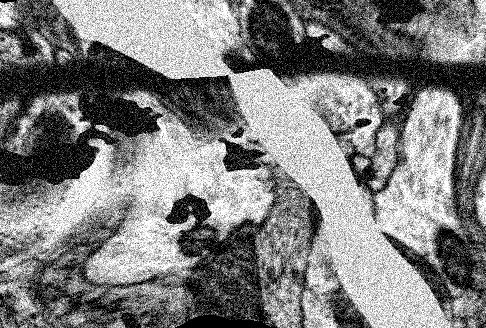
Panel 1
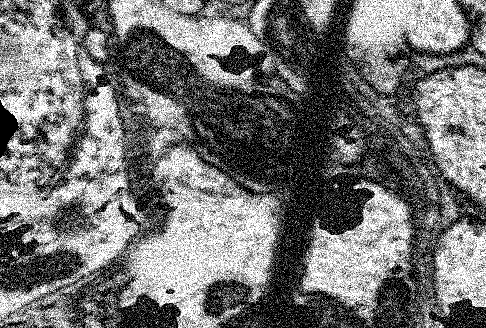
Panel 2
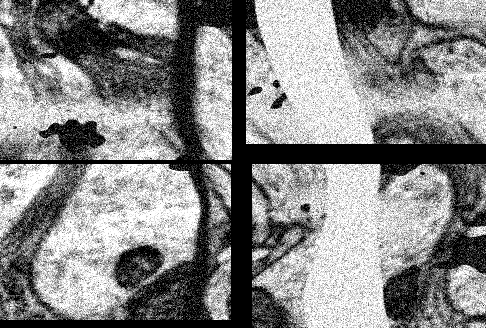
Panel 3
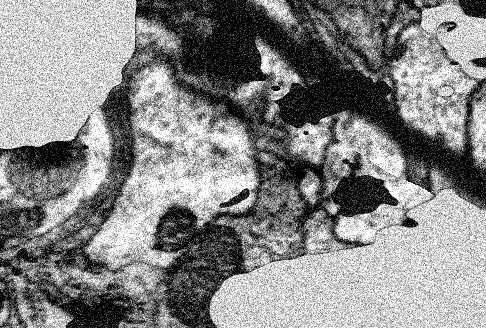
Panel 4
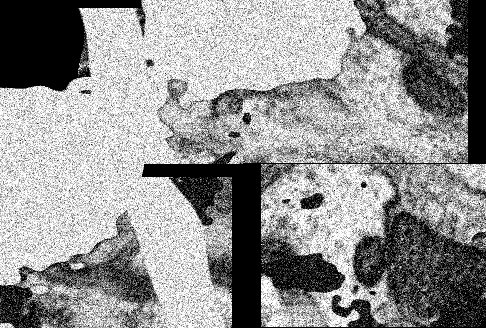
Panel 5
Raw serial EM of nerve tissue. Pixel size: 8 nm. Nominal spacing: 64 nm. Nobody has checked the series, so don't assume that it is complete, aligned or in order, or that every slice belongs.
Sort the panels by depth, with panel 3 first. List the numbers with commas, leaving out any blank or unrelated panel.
3, 2, 1, 5, 4

